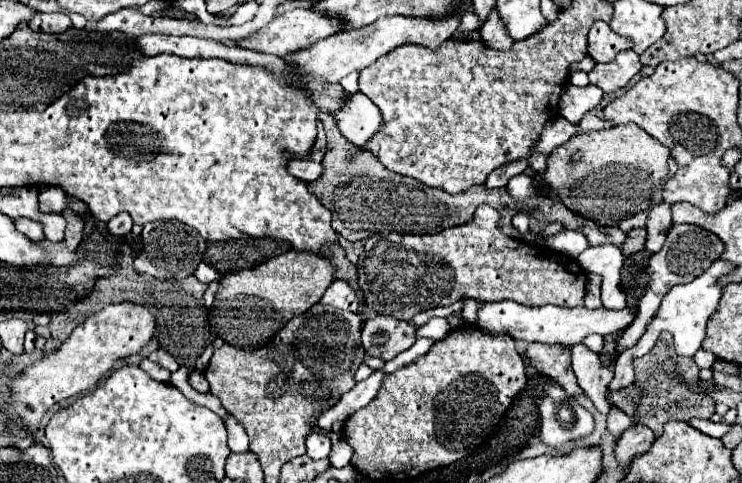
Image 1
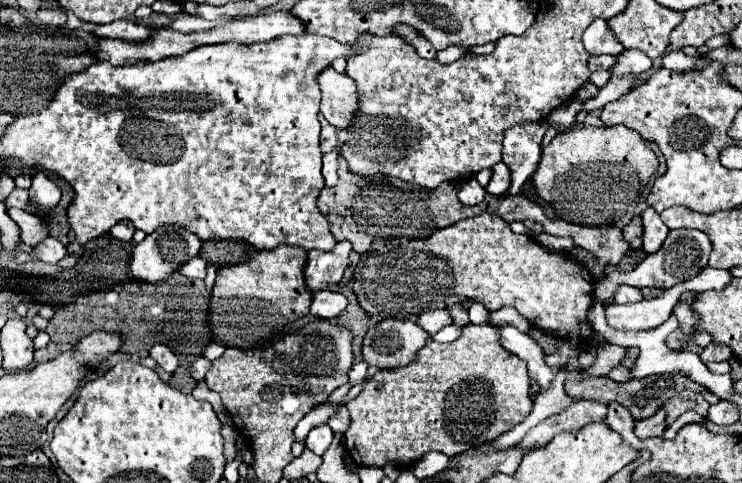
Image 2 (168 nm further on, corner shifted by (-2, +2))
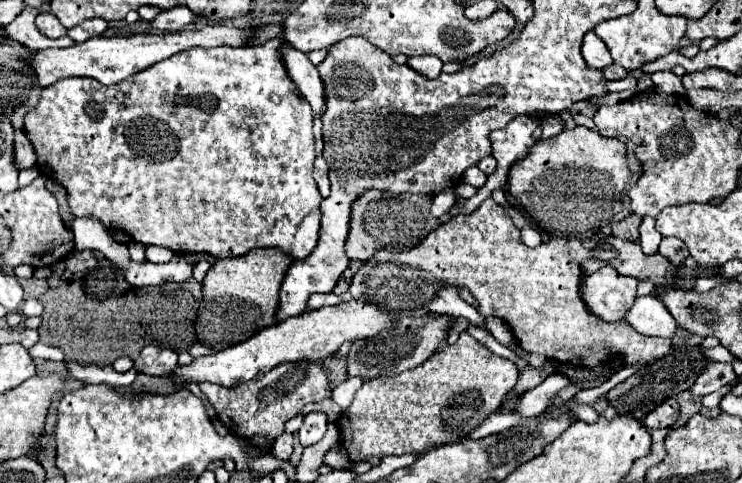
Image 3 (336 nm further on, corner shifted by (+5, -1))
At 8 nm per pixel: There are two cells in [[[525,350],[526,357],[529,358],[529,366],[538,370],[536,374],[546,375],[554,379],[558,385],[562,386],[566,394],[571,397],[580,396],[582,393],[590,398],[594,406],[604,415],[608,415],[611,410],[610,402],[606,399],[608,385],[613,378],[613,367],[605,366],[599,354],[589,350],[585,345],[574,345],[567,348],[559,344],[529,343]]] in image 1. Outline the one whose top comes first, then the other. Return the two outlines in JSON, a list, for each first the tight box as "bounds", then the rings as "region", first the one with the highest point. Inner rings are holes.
[{"bounds":[525,342,583,397],"region":[[[536,342],[529,343],[527,347],[525,354],[529,358],[530,368],[534,366],[538,370],[536,374],[554,379],[568,396],[577,397],[583,393],[571,370],[570,348]]]},{"bounds":[571,345,613,415],"region":[[[574,345],[571,351],[571,370],[577,378],[580,388],[594,406],[604,415],[611,410],[610,402],[606,399],[608,385],[613,378],[613,367],[605,366],[599,354],[589,350],[585,345]]]}]

